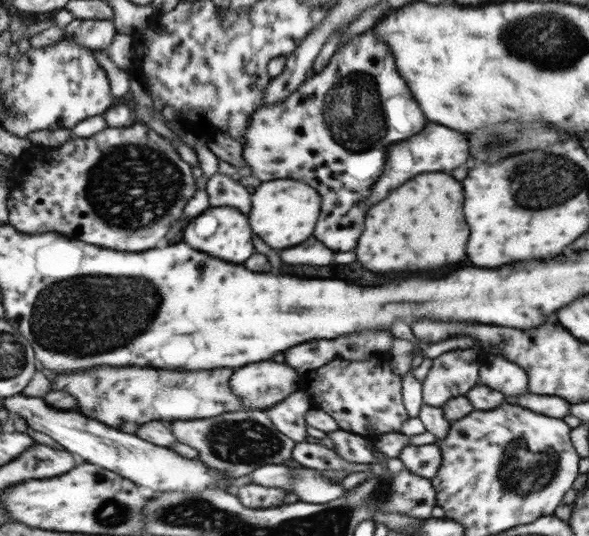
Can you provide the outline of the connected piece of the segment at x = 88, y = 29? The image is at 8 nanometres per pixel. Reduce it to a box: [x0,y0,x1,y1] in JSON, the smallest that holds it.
[66,19,117,49]

